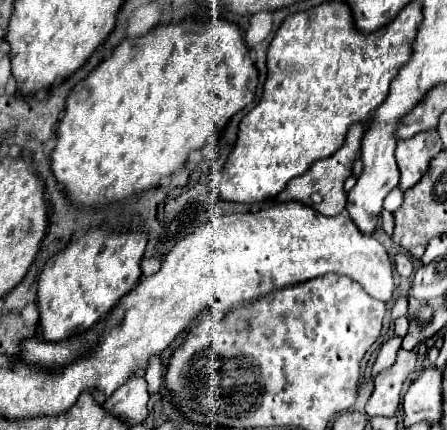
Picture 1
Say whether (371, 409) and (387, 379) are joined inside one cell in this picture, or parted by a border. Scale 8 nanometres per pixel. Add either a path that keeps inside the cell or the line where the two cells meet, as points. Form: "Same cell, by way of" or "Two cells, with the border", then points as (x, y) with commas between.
Same cell, by way of (377, 394)

